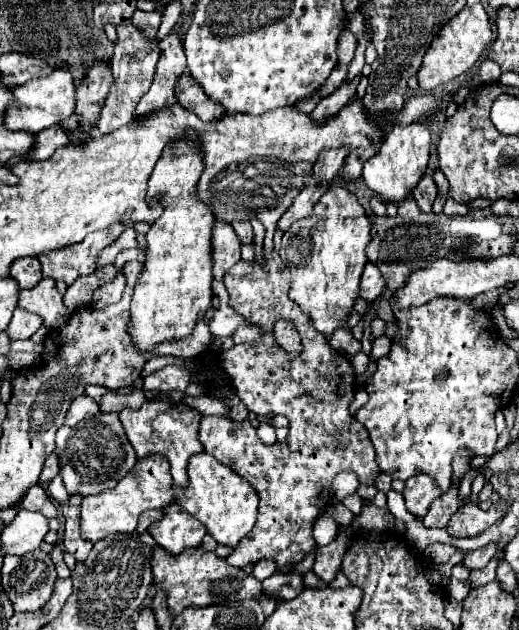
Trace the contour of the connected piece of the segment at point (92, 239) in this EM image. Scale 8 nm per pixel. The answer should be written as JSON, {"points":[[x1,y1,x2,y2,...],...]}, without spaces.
{"points":[[116,222,100,232,88,234,82,242,64,246,64,250,48,250,38,256,42,264,42,274,54,280,64,280,68,286,82,274,92,274,96,270,96,256,102,248,110,246,126,226]]}

